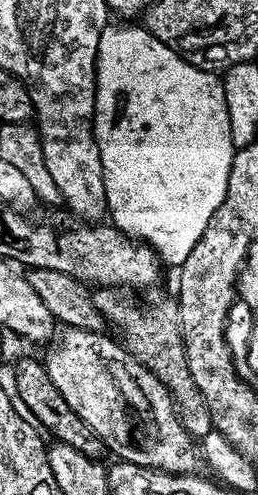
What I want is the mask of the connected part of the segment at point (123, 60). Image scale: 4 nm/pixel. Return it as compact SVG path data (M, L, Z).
M135 23L123 24L127 25L111 25L108 29L106 27L100 28L93 66L93 136L95 149L99 152L99 162L103 174L105 209L106 212L111 212L110 224L114 225L119 232L126 233L128 237L150 245L156 254L175 252L175 254L178 254L191 240L191 232L197 223L197 219L201 219L201 211L205 211L209 207L209 202L213 197L211 184L215 181L215 172L218 171L219 160L223 157L225 129L221 124L220 106L218 104L215 106L217 89L216 86L215 89L211 86L210 79L203 74L206 72L200 66L191 65L184 57L177 55L169 47L165 47L165 43L161 43L161 39L154 37L150 31Z

